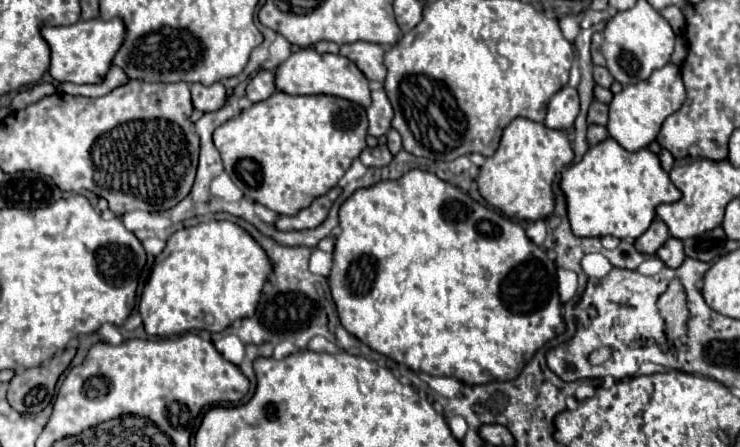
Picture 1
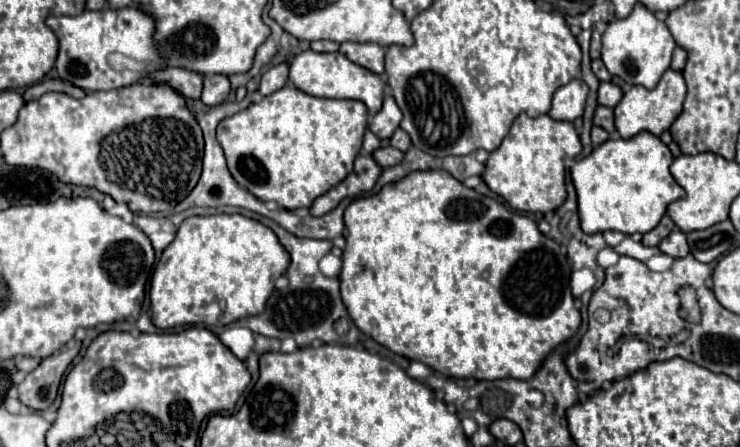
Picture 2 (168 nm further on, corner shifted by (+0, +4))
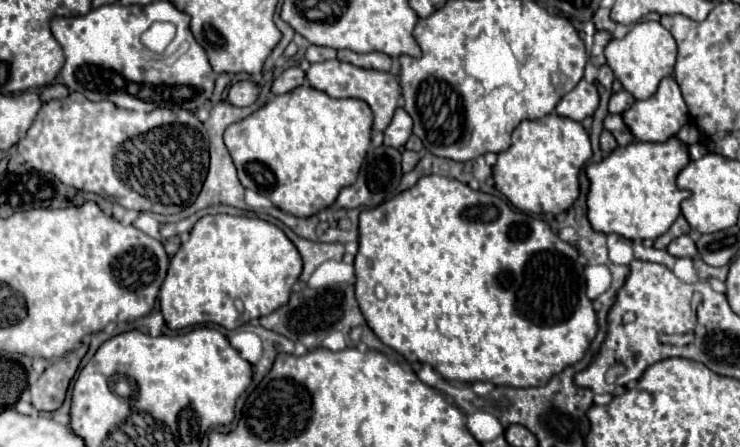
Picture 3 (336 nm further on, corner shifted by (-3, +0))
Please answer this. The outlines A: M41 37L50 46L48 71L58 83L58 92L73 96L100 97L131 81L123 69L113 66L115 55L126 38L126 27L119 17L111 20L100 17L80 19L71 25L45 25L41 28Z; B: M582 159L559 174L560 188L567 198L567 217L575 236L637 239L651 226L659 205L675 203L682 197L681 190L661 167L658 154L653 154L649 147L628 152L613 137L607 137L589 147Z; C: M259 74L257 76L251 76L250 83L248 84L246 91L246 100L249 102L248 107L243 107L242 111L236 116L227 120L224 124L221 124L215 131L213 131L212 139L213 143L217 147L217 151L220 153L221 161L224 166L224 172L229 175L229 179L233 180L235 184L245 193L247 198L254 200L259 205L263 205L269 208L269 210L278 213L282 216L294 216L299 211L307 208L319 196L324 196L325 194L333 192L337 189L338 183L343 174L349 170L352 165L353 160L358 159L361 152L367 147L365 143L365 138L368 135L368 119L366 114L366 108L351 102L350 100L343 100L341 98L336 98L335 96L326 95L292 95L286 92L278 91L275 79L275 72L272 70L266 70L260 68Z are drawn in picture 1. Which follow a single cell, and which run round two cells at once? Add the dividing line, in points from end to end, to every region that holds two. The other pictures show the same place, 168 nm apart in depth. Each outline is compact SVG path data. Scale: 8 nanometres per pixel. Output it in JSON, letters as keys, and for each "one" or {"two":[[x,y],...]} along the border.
{"A":{"two":[[113,66],[99,83],[78,84],[68,81],[58,83]]},"B":"one","C":{"two":[[277,91],[265,99],[249,104]]}}

